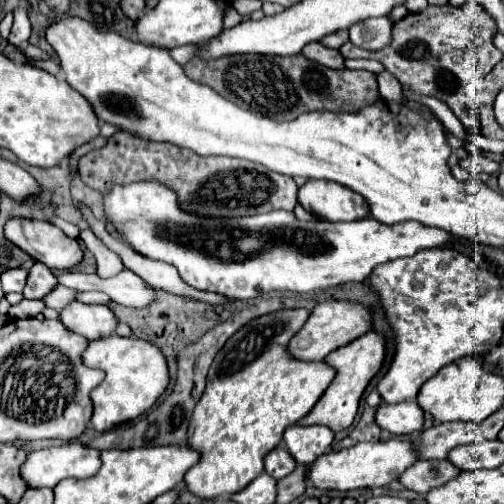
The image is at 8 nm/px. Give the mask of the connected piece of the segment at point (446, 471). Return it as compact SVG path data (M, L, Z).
M429 459L429 461L417 461L413 463L413 467L405 469L399 475L399 483L409 489L415 491L419 495L425 495L427 491L445 485L449 479L453 479L459 471L449 463L449 461L437 461L437 459Z

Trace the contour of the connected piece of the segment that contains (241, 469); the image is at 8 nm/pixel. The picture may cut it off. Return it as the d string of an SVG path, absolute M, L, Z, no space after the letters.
M281 309L261 315L231 335L225 347L215 355L207 375L207 387L189 423L187 443L201 453L201 461L185 475L185 483L191 493L211 499L217 495L233 495L245 489L249 481L263 473L263 457L281 443L285 427L303 419L333 381L333 367L325 365L323 361L299 361L289 353L289 339L305 325L309 315L309 309Z

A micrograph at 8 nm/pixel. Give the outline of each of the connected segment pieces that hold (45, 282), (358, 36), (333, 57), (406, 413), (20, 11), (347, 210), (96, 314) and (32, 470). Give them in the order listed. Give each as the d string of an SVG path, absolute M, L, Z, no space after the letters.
M35 263L29 269L27 285L23 289L25 299L43 299L57 285L57 277L43 263Z
M399 5L399 7L393 9L393 19L389 19L389 17L369 17L369 19L357 21L349 27L351 41L357 43L363 49L371 49L371 51L383 49L389 43L393 23L403 19L405 15L407 15L407 9Z
M307 43L305 49L301 49L301 55L305 55L309 61L315 61L319 65L331 67L331 69L343 69L343 57L337 49L323 47L321 43Z
M405 401L401 405L383 403L375 413L375 421L389 433L409 435L423 427L423 409L415 401Z
M15 7L13 15L15 15L15 21L13 21L13 29L9 35L9 43L15 47L21 47L27 43L27 39L31 35L31 25L29 25L27 11L23 7Z
M307 181L299 187L299 203L323 221L357 221L369 217L365 199L333 181Z
M71 301L59 313L59 321L65 329L85 335L89 341L109 337L117 327L117 317L107 305L85 305L79 301Z
M71 441L59 447L33 451L21 467L21 477L29 487L55 487L67 477L85 479L93 477L101 467L99 451Z

